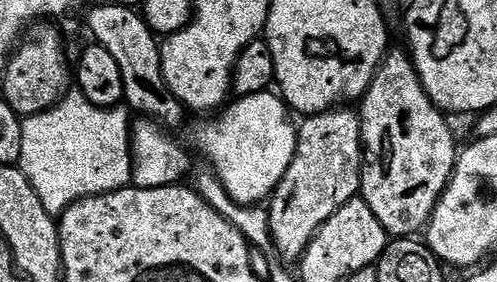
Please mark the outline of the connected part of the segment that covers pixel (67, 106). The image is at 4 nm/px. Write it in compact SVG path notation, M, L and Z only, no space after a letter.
M63 97L42 114L29 115L16 142L17 165L22 165L37 205L53 216L61 216L75 202L123 189L132 178L132 126L126 123L127 111L97 110L73 97Z

